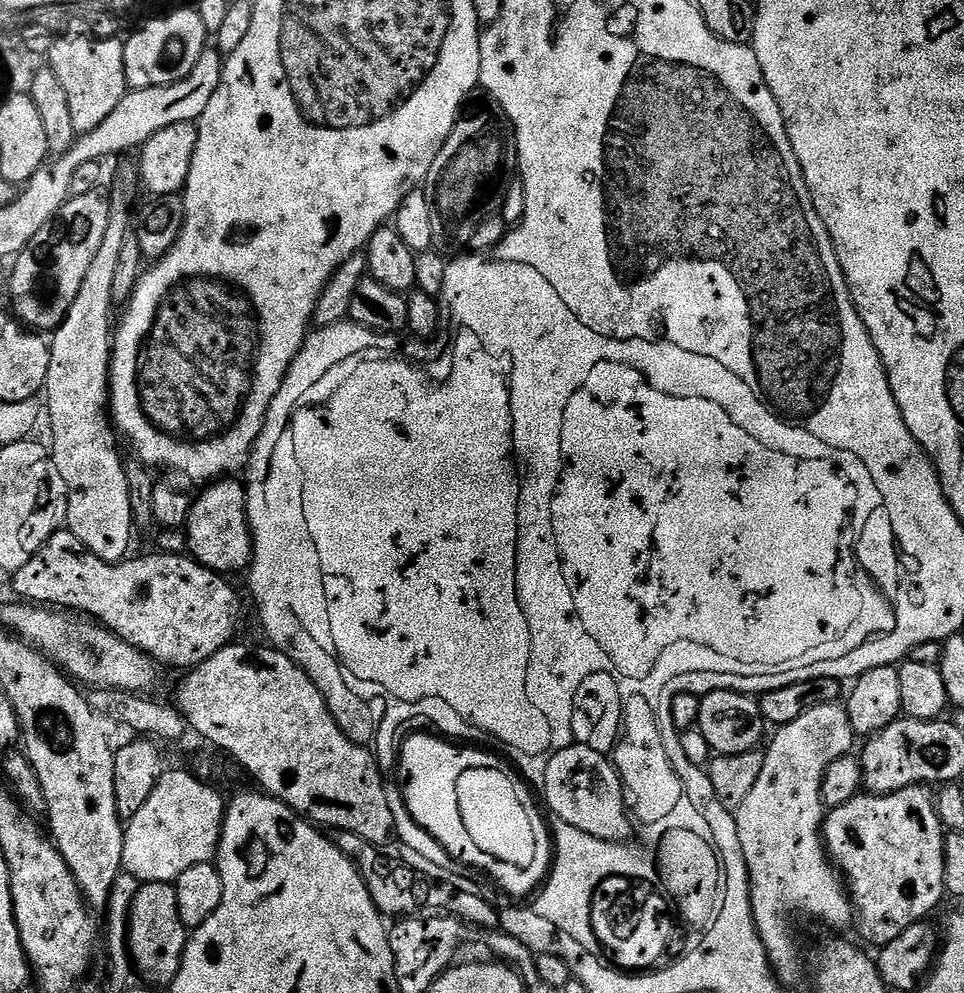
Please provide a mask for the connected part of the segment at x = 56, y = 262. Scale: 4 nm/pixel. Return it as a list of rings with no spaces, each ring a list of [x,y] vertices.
[[[94,191],[85,196],[72,196],[60,211],[60,233],[56,236],[57,244],[52,248],[52,264],[32,264],[28,254],[15,257],[16,265],[10,268],[10,297],[21,316],[19,319],[29,329],[51,333],[68,317],[70,306],[74,306],[74,298],[78,298],[78,290],[82,290],[82,282],[86,282],[90,262],[94,262],[98,246],[102,246],[102,237],[110,222],[109,197],[100,195],[104,194]]]

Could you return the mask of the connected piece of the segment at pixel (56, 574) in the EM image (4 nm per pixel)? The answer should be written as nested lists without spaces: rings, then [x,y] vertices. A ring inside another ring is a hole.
[[[59,530],[30,558],[30,562],[11,573],[10,580],[21,601],[83,614],[121,636],[157,665],[191,670],[237,639],[240,596],[224,581],[227,579],[221,573],[202,567],[191,555],[164,552],[155,555],[140,556],[137,560],[125,558],[118,564],[108,564],[95,556],[74,533]]]

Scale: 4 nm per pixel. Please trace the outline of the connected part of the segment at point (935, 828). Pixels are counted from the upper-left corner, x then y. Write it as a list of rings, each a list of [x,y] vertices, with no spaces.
[[[927,787],[906,788],[885,796],[855,796],[850,802],[831,809],[825,815],[822,835],[831,863],[846,881],[851,907],[852,904],[856,907],[856,916],[860,919],[860,932],[870,943],[883,946],[893,942],[910,926],[927,921],[927,916],[939,906],[940,899],[945,899],[946,829],[940,823],[933,793]]]

